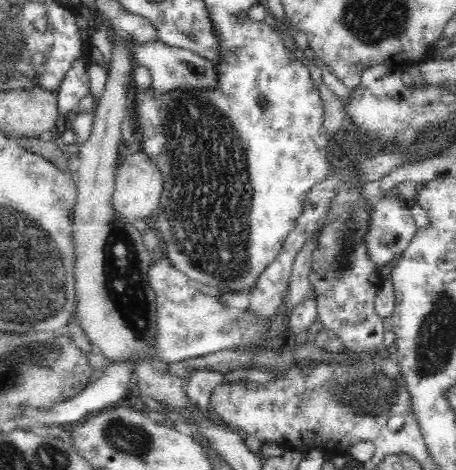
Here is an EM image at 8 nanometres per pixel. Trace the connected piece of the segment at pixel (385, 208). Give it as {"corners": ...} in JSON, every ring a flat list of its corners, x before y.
{"corners":[[394,191,386,198,376,199,373,206,367,244,374,265,381,268,394,256,405,252,418,228,410,215,410,208]]}

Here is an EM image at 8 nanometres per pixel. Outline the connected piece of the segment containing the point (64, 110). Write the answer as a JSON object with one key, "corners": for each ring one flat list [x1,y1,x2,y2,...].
{"corners":[[78,60,65,74,65,78,56,92,58,95,58,116,68,114,89,93,91,82,88,68,88,65,83,64,83,60]]}

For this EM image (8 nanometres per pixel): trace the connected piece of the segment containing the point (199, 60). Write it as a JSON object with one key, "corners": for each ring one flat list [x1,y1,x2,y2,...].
{"corners":[[132,39,129,42,129,48,132,48,131,57,134,64,145,66,150,71,151,87,154,89,154,95,190,87,196,87,201,92,208,92,215,89,216,85,219,85,215,65,188,49,168,46,160,39,143,43,138,43,138,41]]}

